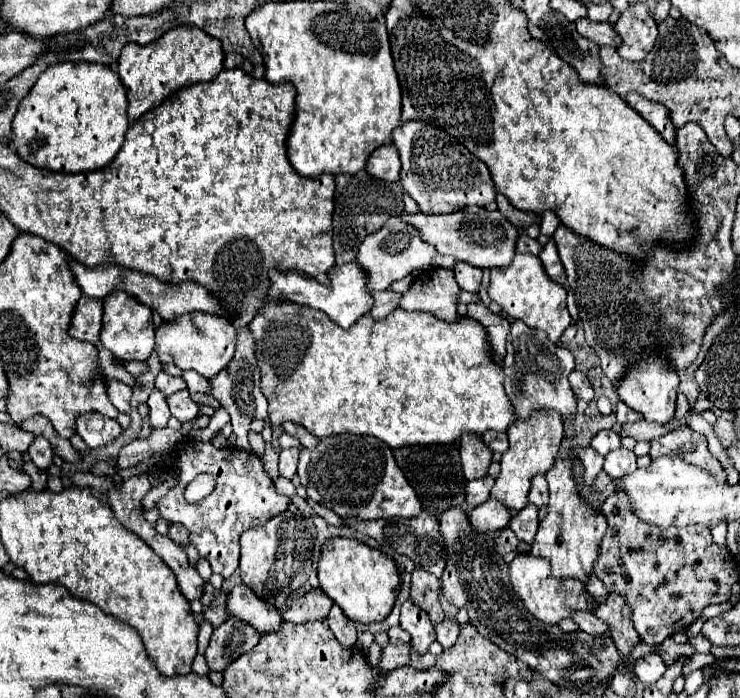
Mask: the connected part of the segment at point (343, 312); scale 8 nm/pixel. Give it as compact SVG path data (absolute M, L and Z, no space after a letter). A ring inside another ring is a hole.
M345 263L345 265L335 265L329 269L329 279L331 285L325 287L321 285L315 277L309 277L303 271L279 271L271 269L271 289L269 289L269 299L287 299L299 305L309 305L313 309L321 309L333 323L339 327L349 329L361 315L369 313L373 309L373 293L367 289L367 277L363 269L357 263Z

